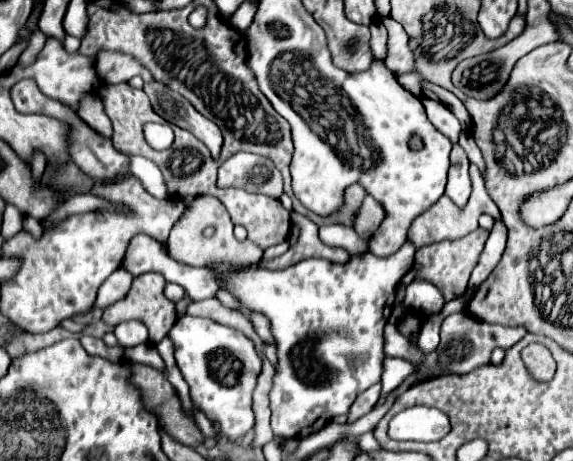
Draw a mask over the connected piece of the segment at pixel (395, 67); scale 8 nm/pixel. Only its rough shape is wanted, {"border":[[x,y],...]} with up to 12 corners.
{"border":[[383,20],[389,40],[385,66],[415,72],[409,38],[399,22]]}

